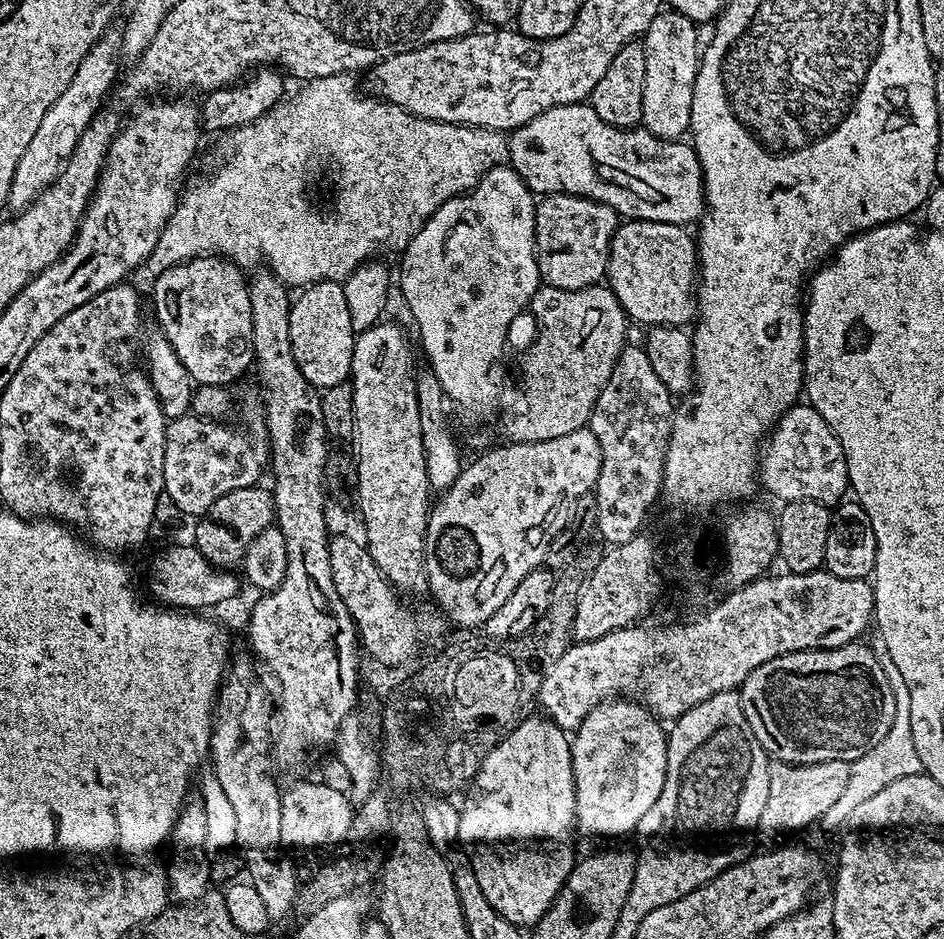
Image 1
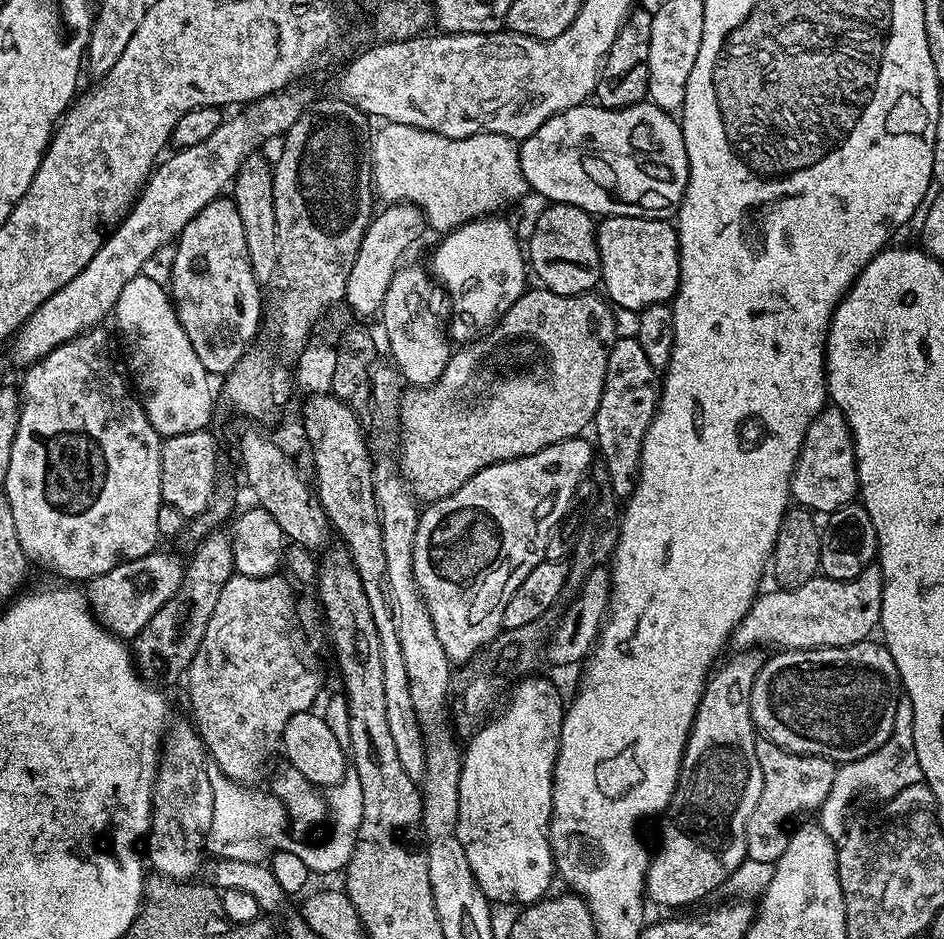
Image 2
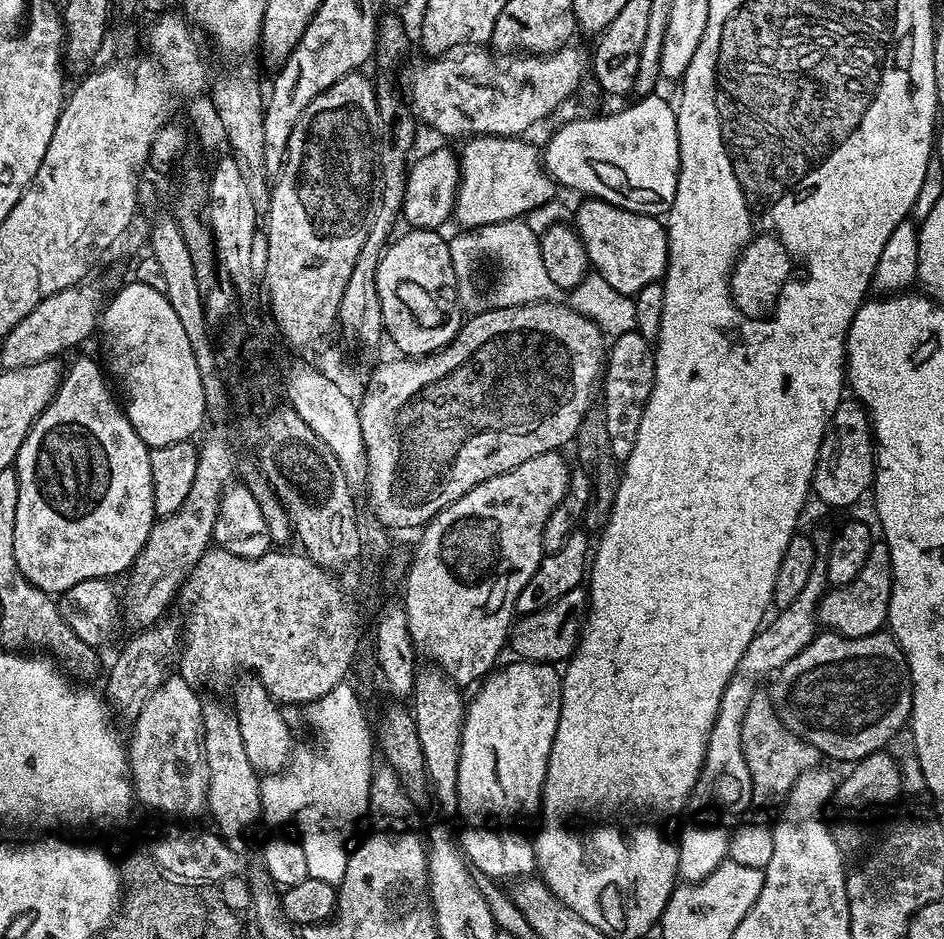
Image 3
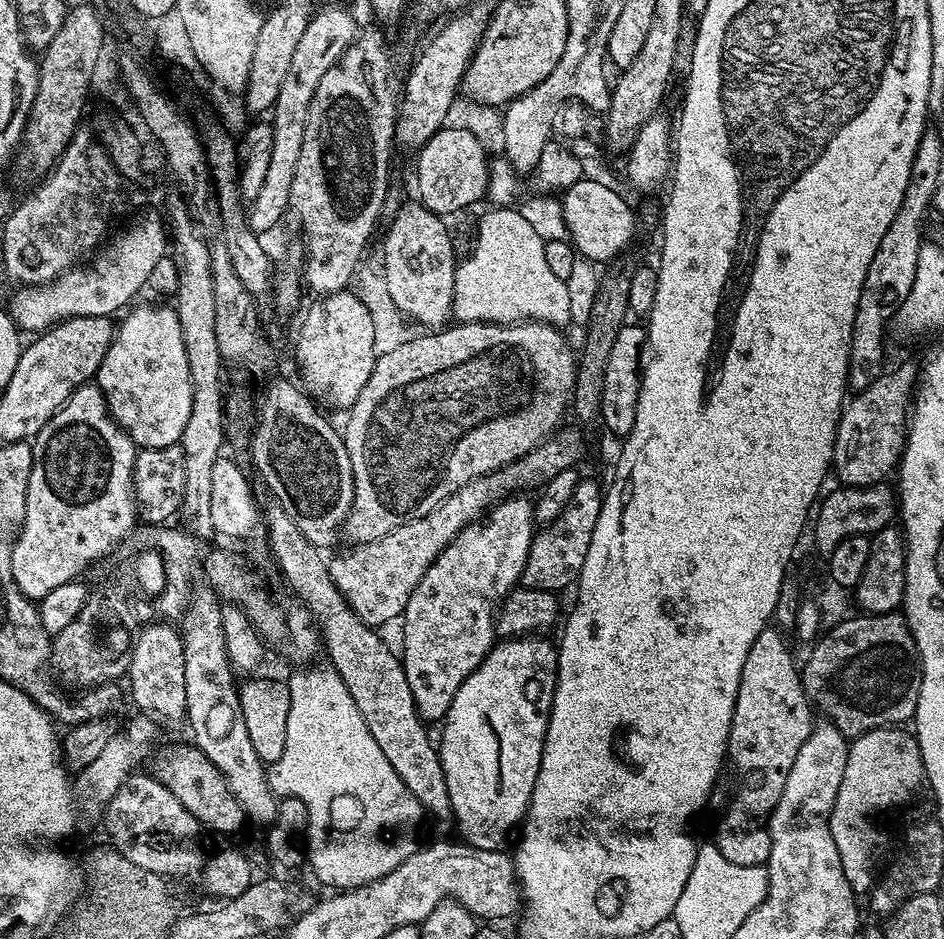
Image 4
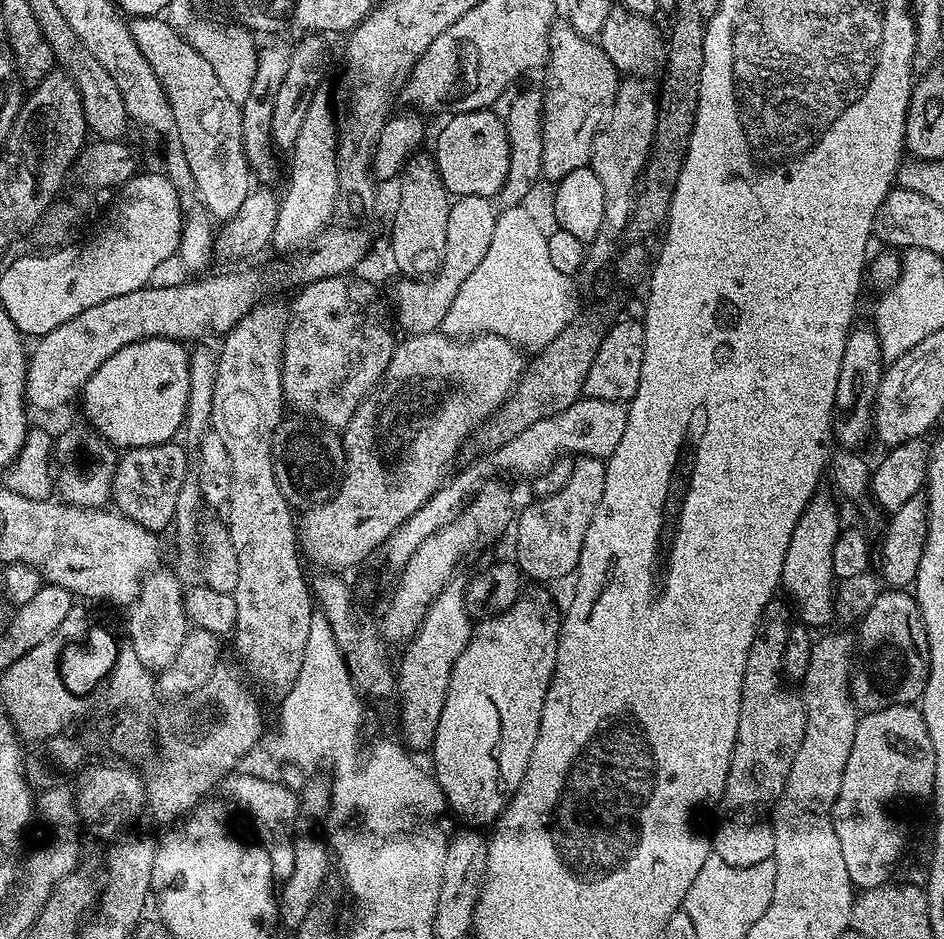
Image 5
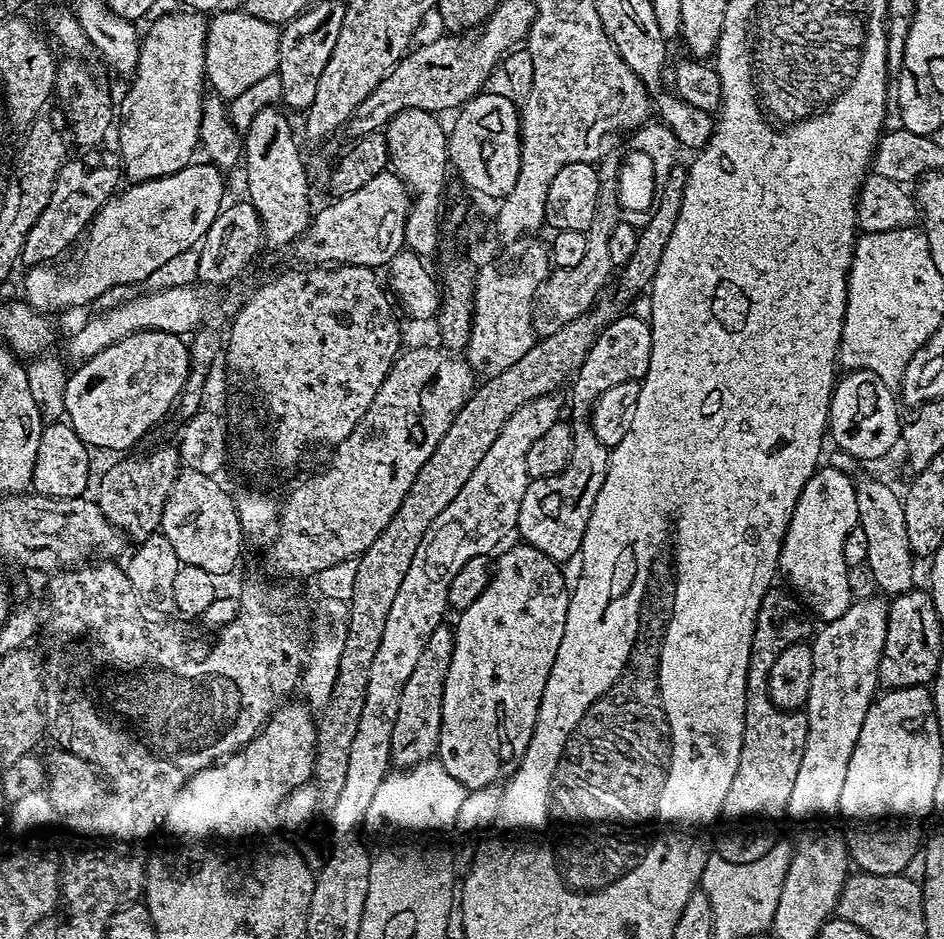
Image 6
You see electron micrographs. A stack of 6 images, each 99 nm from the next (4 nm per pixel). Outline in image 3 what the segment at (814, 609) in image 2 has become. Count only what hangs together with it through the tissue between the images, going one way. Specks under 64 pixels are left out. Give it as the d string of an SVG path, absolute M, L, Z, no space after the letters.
M873 543L866 558L866 566L858 570L858 578L845 584L829 587L820 599L818 620L825 629L835 630L842 636L869 636L881 631L888 623L888 607L892 593L892 559L888 545Z

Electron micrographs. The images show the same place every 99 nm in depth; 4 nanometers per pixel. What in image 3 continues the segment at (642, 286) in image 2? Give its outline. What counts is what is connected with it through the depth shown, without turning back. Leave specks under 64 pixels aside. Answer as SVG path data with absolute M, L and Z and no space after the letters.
M584 198L576 208L574 227L586 246L588 263L614 290L635 297L642 286L664 279L668 268L668 230L657 217L622 210L605 200Z

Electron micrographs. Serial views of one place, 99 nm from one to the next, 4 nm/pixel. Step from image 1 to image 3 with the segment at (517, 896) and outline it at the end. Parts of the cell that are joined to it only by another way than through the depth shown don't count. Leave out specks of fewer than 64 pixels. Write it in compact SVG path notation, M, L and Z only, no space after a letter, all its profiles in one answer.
M519 658L513 661L513 664L497 667L485 676L475 689L476 697L467 701L456 786L458 812L464 815L465 824L464 833L459 833L458 843L469 865L481 877L493 876L496 880L508 881L531 877L538 868L533 841L529 837L527 840L512 823L519 816L541 807L550 746L554 742L554 730L558 730L558 714L562 706L562 676L555 663Z

